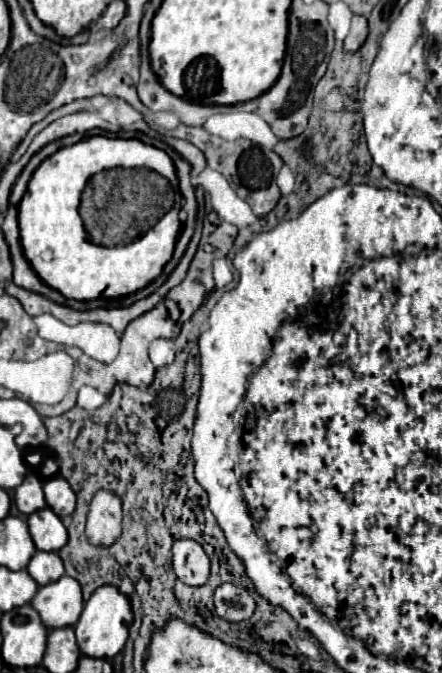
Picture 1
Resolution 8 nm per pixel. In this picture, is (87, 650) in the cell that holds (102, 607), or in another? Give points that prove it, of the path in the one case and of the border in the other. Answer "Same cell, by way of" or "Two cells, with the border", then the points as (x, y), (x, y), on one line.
Same cell, by way of (89, 648)

